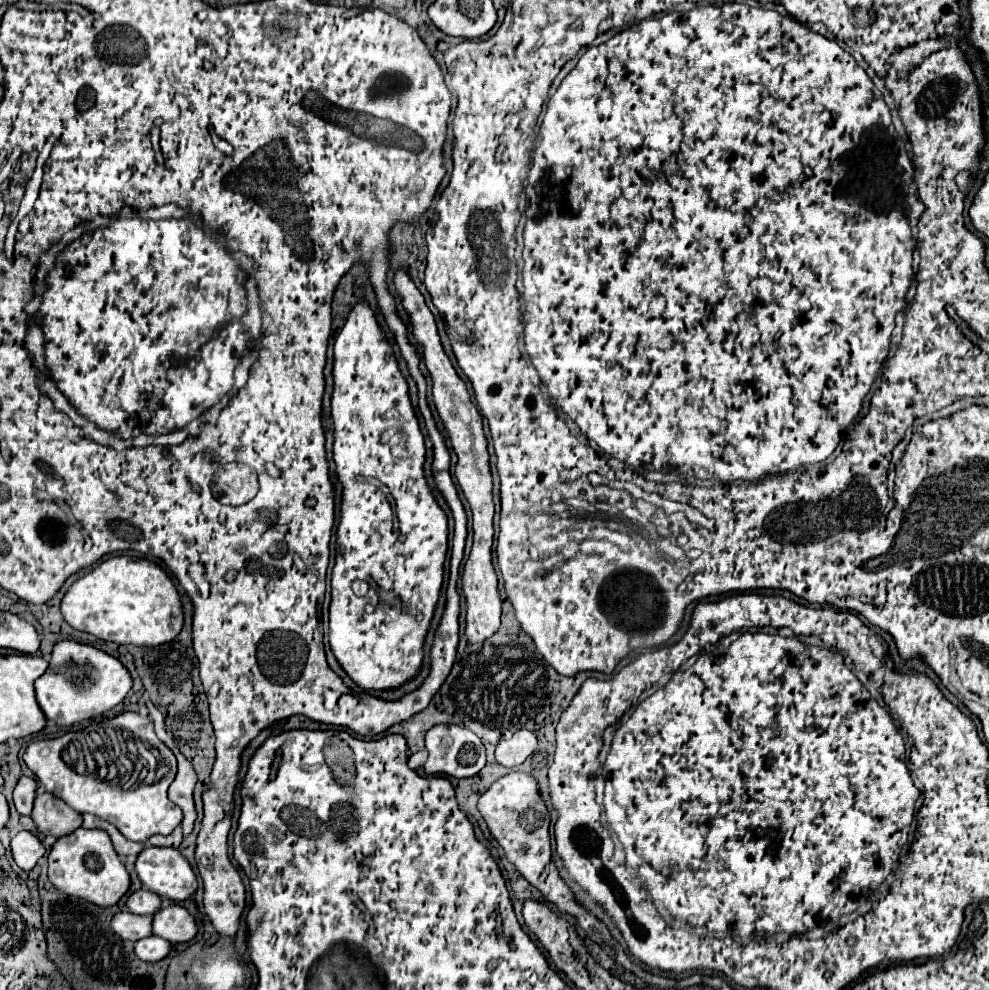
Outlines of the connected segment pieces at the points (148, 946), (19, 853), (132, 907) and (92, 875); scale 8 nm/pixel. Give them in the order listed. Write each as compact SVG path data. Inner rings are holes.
M147 936L135 942L135 956L139 956L143 962L157 962L165 958L171 950L171 944L159 936Z
M19 832L11 840L11 850L13 850L13 858L15 858L17 866L23 870L31 870L37 864L37 860L45 854L43 844L31 832Z
M141 888L127 898L125 906L133 914L155 914L161 908L161 898L155 892Z
M77 828L75 832L57 838L49 852L49 882L59 892L83 898L97 906L113 906L129 890L129 874L111 846L107 832Z

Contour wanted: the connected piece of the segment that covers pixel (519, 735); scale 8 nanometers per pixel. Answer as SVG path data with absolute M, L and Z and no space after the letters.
M517 730L509 740L501 740L495 750L495 758L505 768L521 766L537 748L537 738L531 730Z

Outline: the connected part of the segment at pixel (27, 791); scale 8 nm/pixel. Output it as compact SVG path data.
M21 776L15 790L13 790L13 802L15 802L15 808L19 814L31 814L31 808L33 808L33 800L35 800L35 788L37 788L37 782L29 776Z

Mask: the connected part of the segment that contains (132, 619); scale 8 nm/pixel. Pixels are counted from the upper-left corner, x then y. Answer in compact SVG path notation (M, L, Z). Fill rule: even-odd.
M113 556L97 564L83 578L75 580L67 594L61 600L61 614L67 624L75 630L89 632L101 640L111 640L117 644L133 644L133 646L159 646L171 642L183 628L183 610L181 598L167 576L167 572L149 560L131 560L129 556Z

